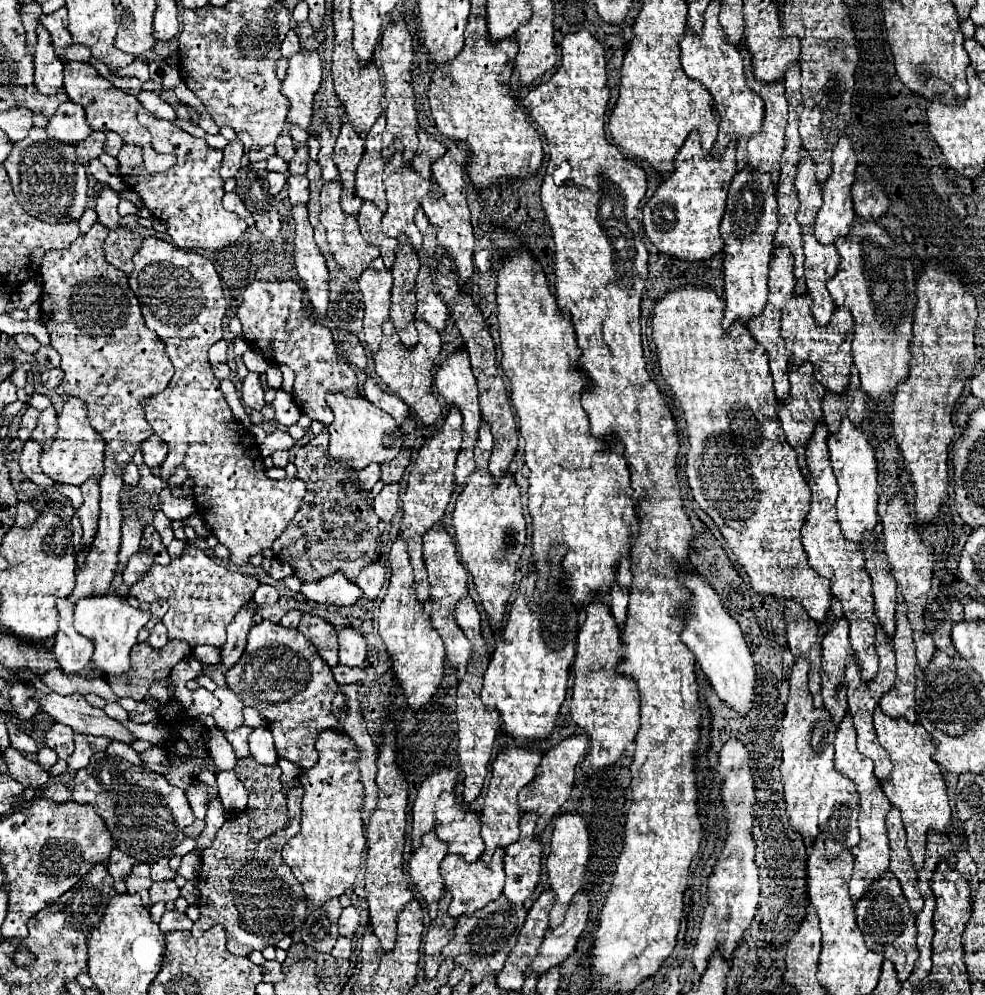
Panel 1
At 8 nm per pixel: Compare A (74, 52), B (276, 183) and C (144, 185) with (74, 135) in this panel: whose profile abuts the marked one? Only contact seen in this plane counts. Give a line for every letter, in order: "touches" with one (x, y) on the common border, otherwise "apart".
A: apart
B: apart
C: apart

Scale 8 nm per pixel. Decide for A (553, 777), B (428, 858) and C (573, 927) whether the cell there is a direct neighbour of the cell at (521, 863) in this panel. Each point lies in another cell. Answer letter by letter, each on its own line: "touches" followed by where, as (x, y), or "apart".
A: touches (535, 822)
B: apart
C: apart

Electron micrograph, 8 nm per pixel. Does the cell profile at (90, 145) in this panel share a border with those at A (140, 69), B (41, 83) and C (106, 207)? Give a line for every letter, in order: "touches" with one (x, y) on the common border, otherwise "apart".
A: apart
B: apart
C: apart

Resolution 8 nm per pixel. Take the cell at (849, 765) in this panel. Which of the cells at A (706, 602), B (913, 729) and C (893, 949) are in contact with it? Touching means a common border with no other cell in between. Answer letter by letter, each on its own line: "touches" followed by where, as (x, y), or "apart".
A: apart
B: touches (885, 795)
C: touches (871, 885)

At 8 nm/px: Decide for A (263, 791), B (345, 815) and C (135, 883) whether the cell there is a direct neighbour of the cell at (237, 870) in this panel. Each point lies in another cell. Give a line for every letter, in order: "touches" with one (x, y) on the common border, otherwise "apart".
A: touches (276, 831)
B: touches (291, 838)
C: apart

